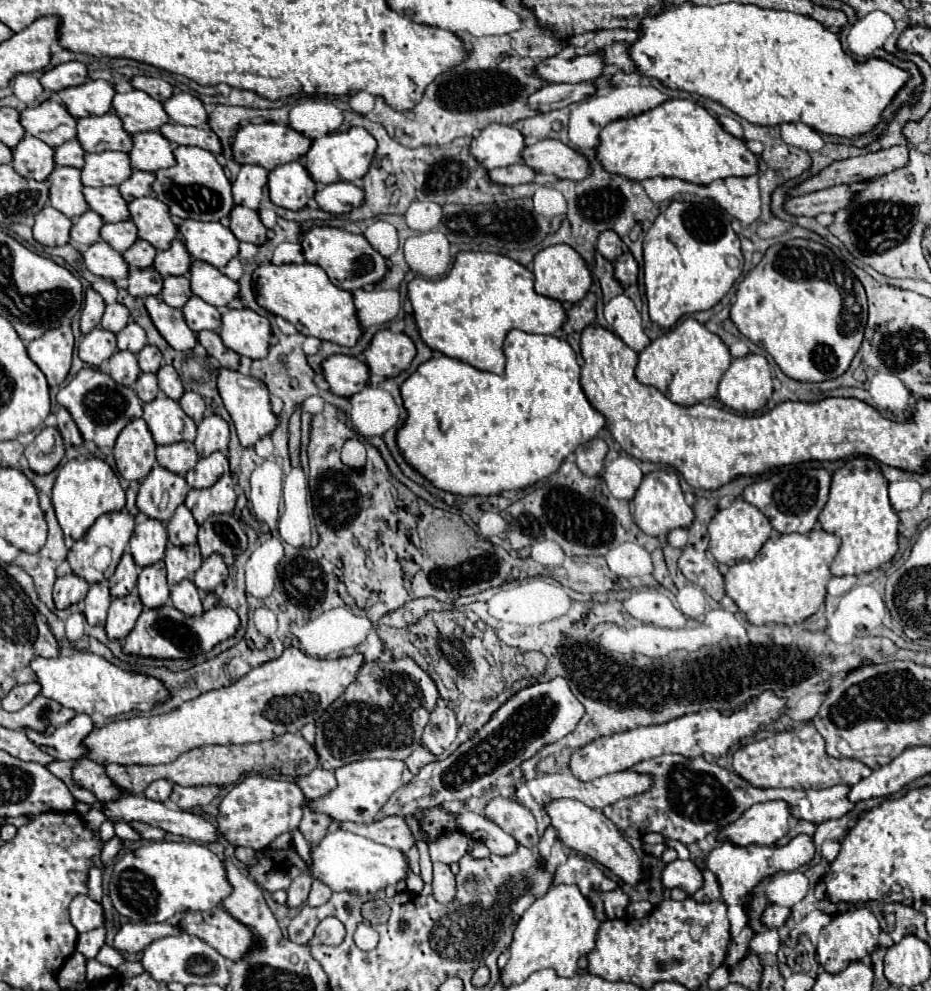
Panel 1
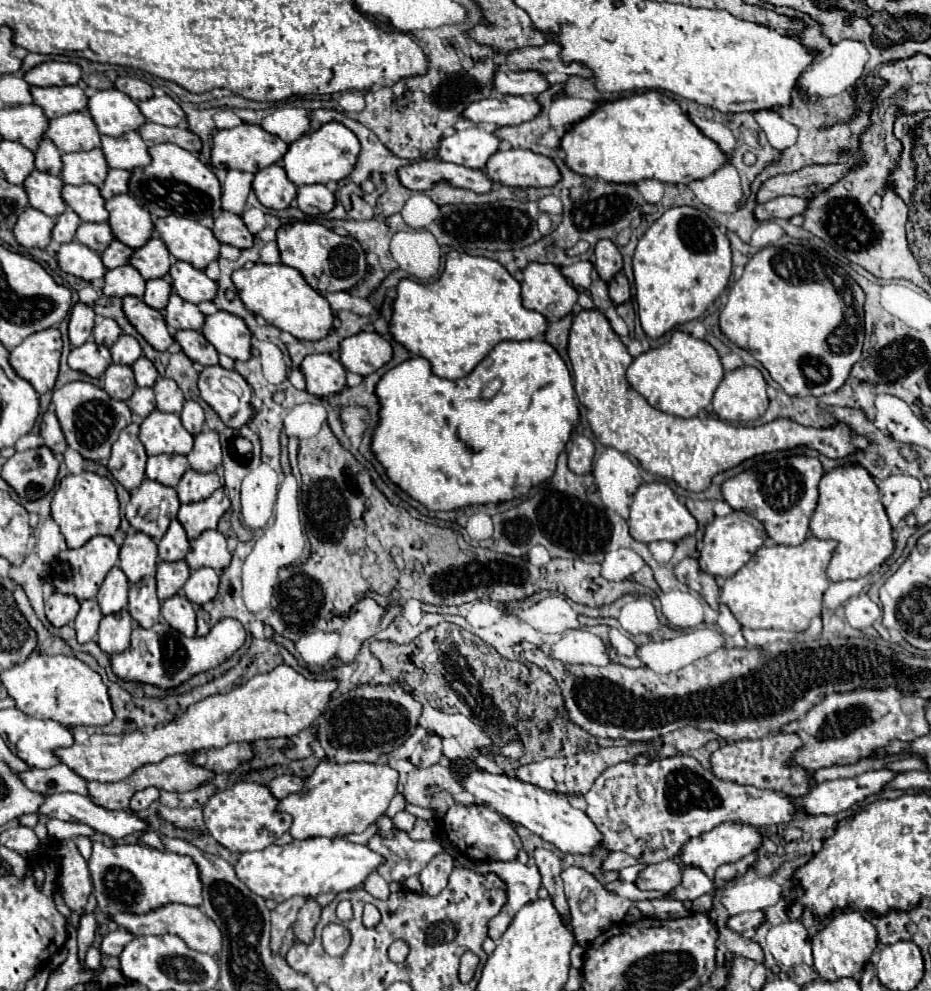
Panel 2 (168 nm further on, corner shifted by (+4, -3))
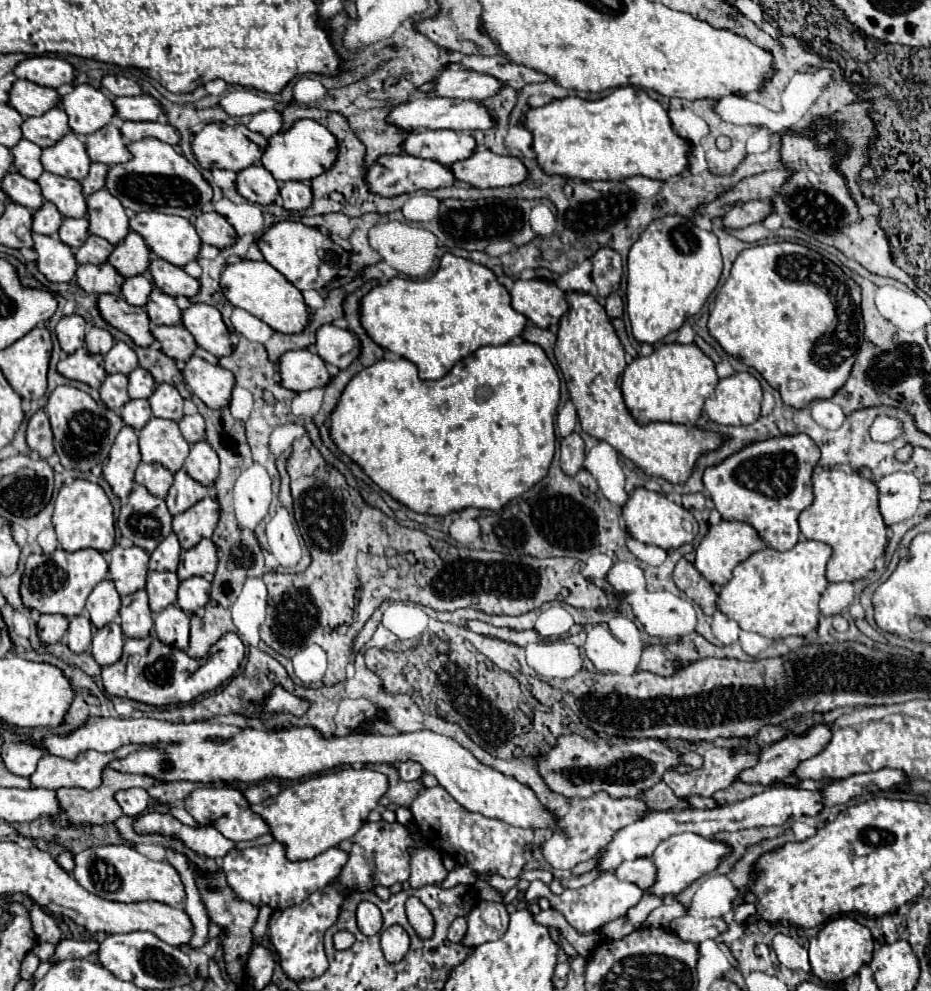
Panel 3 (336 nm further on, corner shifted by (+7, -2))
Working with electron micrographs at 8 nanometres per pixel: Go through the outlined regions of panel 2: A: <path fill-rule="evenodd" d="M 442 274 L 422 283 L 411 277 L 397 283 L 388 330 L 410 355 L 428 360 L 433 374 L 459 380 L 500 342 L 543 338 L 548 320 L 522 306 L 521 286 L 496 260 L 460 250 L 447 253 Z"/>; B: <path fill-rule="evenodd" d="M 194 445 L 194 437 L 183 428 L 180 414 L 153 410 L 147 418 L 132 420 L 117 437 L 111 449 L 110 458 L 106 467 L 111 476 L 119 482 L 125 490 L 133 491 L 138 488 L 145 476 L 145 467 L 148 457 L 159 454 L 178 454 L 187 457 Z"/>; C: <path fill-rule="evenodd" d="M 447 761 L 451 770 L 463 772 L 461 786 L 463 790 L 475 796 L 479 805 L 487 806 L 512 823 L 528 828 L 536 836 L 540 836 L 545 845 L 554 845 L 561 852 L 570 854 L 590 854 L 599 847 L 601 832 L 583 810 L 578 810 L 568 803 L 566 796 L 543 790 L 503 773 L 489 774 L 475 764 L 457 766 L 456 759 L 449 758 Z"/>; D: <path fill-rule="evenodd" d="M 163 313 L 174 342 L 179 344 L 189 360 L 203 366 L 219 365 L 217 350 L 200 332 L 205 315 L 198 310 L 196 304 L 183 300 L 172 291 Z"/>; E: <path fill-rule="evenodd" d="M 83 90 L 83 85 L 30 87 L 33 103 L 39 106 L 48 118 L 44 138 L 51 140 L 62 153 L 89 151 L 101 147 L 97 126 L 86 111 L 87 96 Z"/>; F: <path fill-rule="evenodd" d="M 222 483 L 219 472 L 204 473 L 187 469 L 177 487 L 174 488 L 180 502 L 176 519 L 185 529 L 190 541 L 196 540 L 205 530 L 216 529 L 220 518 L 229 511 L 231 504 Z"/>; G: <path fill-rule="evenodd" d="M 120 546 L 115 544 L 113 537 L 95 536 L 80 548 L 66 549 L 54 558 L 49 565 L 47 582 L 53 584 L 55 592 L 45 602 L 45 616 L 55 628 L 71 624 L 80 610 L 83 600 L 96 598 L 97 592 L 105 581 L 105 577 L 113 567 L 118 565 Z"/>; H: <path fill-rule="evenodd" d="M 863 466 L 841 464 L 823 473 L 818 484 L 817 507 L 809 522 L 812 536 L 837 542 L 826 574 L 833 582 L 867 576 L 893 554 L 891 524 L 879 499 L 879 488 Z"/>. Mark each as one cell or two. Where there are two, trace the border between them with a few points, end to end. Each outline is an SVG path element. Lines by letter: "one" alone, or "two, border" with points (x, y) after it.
A: one
B: two, border (139, 421), (138, 439), (144, 447), (147, 457)
C: one
D: two, border (199, 330), (177, 329), (172, 333)
E: two, border (85, 111), (70, 111), (48, 121)
F: two, border (222, 487), (215, 489), (199, 501), (191, 501), (180, 505)
G: two, border (55, 592), (58, 591), (72, 595), (80, 602)
H: one

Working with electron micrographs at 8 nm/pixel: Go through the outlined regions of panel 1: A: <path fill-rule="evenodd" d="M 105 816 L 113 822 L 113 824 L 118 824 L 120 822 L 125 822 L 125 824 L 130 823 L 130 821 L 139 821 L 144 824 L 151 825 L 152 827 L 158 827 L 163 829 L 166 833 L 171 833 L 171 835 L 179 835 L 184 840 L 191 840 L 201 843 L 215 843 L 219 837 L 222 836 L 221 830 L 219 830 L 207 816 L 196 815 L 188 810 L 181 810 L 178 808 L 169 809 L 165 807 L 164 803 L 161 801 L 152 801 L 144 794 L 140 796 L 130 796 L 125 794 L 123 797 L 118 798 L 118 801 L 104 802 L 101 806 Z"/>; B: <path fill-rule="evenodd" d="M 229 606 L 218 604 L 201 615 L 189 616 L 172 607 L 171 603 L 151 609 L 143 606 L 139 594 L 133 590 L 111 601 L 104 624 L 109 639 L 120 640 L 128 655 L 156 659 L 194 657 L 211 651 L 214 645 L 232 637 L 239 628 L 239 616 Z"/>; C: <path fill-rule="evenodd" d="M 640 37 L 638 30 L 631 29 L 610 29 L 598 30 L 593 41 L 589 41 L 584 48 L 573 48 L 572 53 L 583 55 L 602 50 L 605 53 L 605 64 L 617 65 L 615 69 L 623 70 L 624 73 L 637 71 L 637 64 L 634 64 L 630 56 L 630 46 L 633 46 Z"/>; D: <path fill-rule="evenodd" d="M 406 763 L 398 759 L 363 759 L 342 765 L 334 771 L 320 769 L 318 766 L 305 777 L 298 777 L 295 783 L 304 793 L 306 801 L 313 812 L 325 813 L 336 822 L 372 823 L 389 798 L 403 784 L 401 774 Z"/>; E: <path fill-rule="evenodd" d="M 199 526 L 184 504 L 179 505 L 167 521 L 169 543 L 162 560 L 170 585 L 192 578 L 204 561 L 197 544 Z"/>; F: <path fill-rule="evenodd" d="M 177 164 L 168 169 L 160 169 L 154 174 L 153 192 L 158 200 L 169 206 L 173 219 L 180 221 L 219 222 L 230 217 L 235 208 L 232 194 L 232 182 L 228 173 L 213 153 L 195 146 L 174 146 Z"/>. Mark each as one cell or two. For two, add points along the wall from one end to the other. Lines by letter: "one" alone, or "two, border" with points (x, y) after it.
A: one
B: two, border (144, 606), (136, 619), (136, 623), (121, 641)
C: one
D: two, border (334, 771), (336, 786), (323, 796), (306, 800)
E: two, border (169, 543), (178, 546), (196, 544)
F: one

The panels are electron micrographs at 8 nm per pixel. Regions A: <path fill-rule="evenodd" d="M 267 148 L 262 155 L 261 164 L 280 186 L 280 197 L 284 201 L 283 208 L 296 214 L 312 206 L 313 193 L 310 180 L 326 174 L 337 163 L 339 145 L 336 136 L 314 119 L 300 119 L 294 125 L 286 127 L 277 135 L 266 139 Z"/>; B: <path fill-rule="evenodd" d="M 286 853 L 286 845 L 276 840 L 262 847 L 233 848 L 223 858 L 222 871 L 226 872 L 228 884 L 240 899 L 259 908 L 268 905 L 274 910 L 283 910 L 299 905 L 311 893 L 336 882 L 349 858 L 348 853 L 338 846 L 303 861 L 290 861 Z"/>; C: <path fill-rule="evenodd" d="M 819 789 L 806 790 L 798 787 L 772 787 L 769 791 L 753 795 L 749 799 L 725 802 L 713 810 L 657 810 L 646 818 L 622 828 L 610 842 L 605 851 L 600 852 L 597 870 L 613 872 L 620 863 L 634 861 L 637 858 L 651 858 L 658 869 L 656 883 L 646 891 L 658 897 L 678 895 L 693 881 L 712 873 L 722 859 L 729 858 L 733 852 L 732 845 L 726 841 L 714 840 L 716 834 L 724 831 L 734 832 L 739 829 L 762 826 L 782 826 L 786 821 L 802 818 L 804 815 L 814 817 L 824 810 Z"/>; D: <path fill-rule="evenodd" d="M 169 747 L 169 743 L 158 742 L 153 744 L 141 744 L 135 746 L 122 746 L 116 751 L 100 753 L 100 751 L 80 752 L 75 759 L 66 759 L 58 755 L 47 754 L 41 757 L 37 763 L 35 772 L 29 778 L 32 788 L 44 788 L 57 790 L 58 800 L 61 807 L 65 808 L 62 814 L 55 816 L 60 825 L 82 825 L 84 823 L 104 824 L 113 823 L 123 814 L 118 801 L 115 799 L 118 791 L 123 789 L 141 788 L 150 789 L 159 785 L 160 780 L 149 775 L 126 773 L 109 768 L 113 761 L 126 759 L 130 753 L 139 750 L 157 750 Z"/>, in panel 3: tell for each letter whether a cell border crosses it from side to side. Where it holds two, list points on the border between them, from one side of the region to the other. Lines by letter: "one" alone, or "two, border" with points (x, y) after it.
A: two, border (308, 182), (289, 180), (279, 184)
B: one
C: two, border (712, 838), (692, 831), (672, 834), (653, 851), (651, 857)
D: two, border (108, 768), (101, 775), (101, 784), (95, 788), (63, 786), (56, 789)

